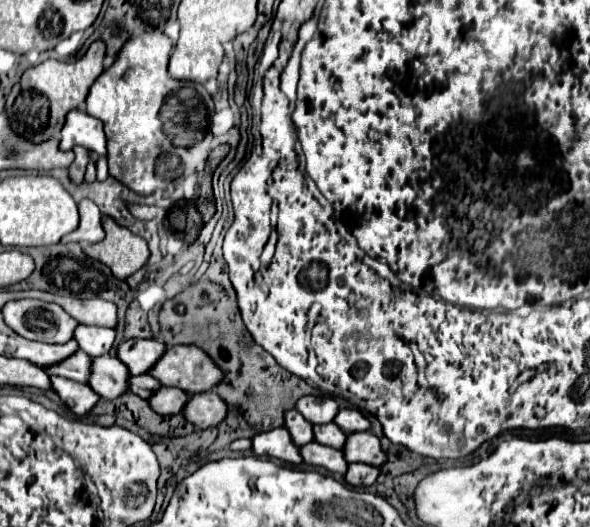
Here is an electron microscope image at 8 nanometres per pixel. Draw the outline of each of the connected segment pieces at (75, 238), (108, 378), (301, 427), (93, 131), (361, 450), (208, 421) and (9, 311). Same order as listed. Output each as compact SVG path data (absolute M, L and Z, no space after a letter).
M83 198L77 206L79 206L81 222L77 230L61 238L61 242L99 242L103 240L105 232L101 228L101 212L97 204L93 204L89 198Z
M107 354L91 358L91 376L87 384L101 398L113 400L119 394L127 392L127 378L129 378L127 366L115 356Z
M297 410L285 412L285 428L289 430L291 440L295 440L297 446L309 444L313 440L313 426Z
M71 110L67 114L65 126L61 130L61 150L71 150L73 146L85 146L101 156L107 154L105 150L105 134L103 122L89 116L83 110Z
M371 432L349 434L347 446L343 446L343 456L347 462L363 462L371 466L381 466L385 462L385 452Z
M213 390L193 394L183 408L183 418L201 430L217 426L225 418L225 414L227 414L227 406Z
M11 300L3 306L3 320L27 340L65 344L73 338L77 320L61 306L41 300Z

